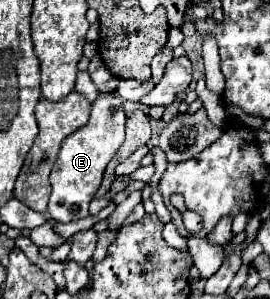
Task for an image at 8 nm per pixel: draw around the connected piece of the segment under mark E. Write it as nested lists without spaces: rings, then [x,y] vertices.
[[[112,93],[98,95],[98,99],[92,103],[90,121],[82,129],[64,139],[56,165],[52,167],[50,173],[52,185],[52,195],[48,203],[50,219],[54,219],[56,223],[68,223],[88,217],[88,205],[102,183],[104,169],[124,143],[124,121],[126,113],[122,109],[122,101]]]

